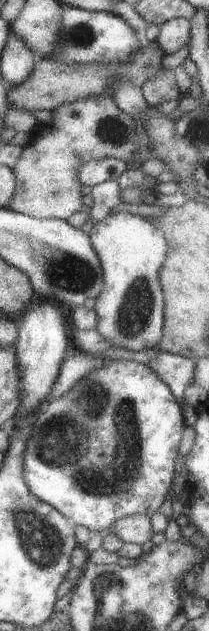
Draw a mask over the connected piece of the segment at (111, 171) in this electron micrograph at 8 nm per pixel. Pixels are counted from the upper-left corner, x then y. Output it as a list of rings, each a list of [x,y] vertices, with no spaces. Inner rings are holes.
[[[114,158],[84,161],[76,175],[83,186],[96,186],[107,180],[118,180],[128,170],[128,164]]]

